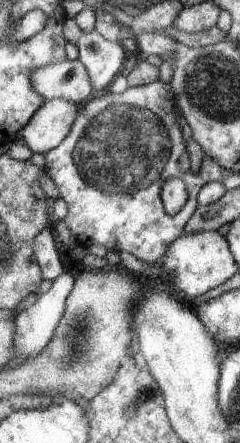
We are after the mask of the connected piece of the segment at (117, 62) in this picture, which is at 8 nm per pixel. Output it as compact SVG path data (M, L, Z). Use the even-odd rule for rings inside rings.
M72 18L65 22L65 34L69 34L69 42L77 44L78 60L85 66L95 93L107 90L130 56L122 43L109 41L96 31L83 32Z

